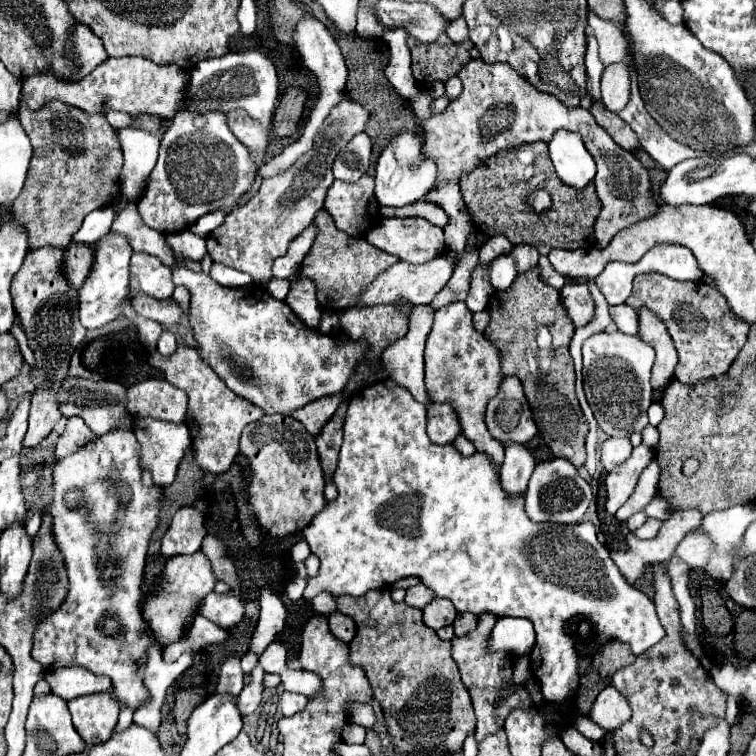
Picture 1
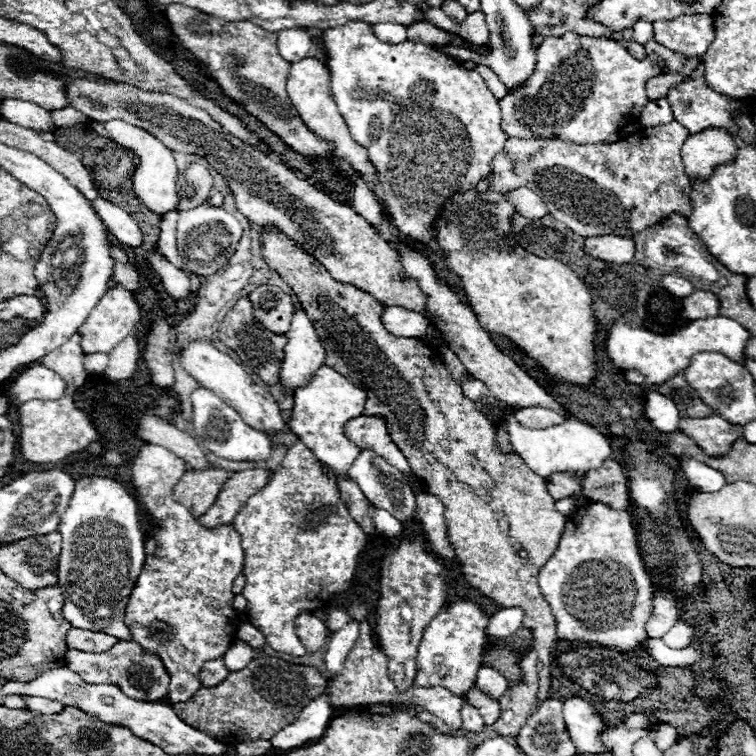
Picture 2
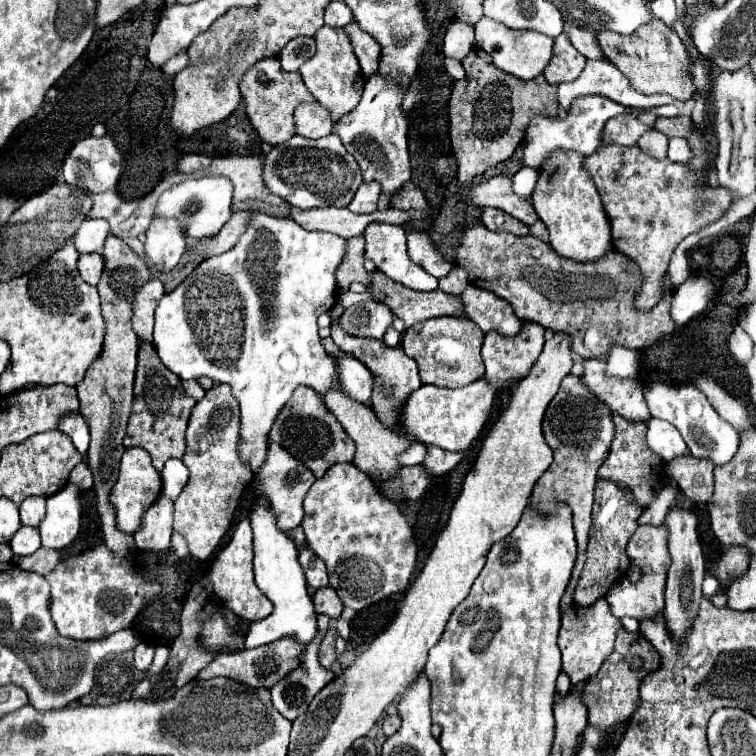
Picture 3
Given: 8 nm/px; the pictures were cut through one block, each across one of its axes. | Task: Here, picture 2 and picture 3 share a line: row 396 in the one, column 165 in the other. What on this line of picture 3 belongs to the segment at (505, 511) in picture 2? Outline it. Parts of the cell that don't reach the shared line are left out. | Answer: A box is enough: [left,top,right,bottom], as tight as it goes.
[124,342,196,472]

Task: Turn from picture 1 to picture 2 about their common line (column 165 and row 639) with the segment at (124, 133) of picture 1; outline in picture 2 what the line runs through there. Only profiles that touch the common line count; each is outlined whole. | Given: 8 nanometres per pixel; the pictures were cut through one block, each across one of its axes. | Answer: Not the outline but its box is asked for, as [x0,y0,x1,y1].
[58,476,146,640]

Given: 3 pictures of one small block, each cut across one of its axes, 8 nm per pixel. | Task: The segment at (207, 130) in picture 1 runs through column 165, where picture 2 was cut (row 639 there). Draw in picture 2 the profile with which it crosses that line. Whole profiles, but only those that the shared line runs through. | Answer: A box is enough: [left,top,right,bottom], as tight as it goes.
[124,444,244,704]

